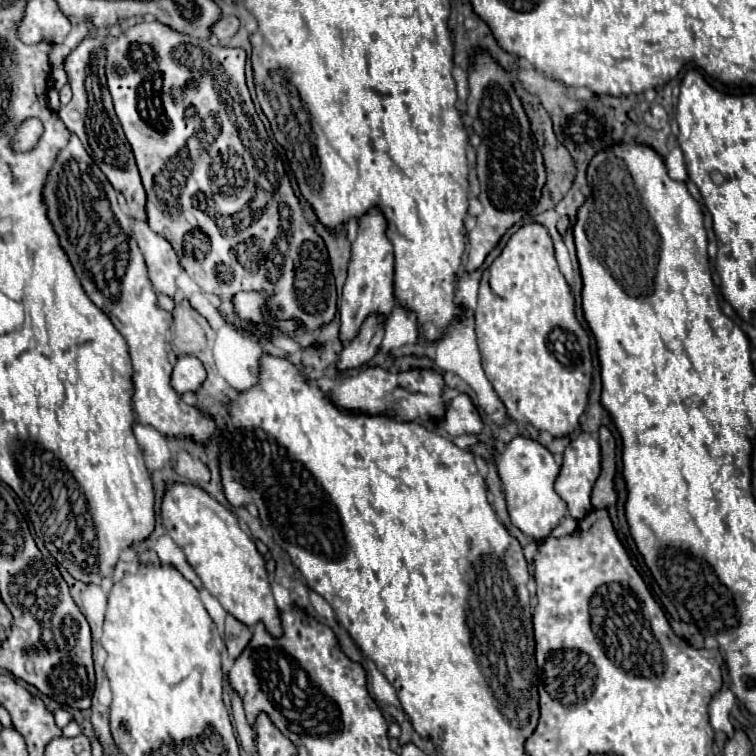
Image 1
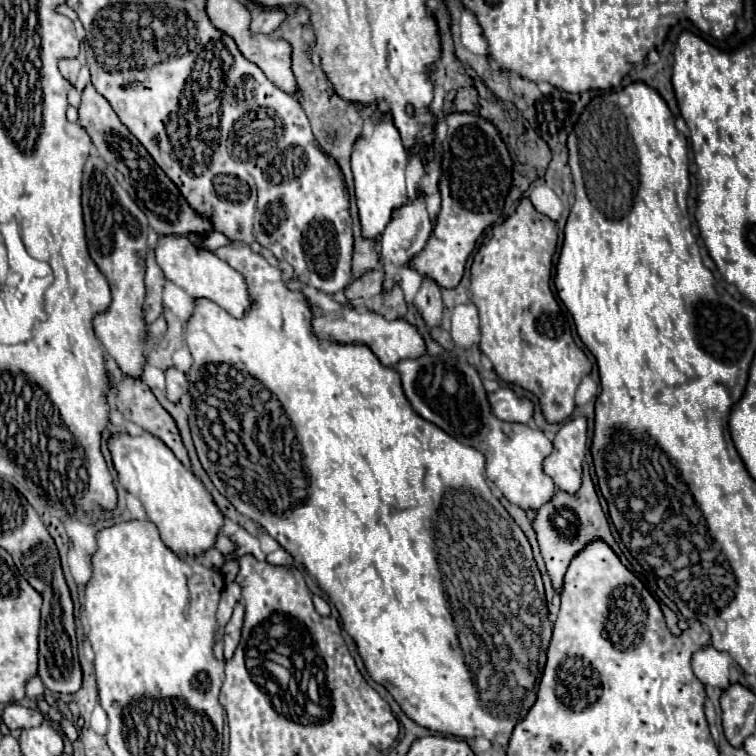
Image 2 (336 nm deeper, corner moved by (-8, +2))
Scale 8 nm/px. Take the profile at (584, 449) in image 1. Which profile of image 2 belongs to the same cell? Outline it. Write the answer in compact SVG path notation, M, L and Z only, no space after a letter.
M569 418L553 440L553 452L543 460L543 470L557 488L575 494L581 486L581 464L587 452L587 420Z

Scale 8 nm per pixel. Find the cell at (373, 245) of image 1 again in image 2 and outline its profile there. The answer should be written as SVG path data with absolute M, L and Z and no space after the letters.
M383 112L373 120L373 134L371 136L359 136L353 144L351 152L351 170L355 176L355 194L357 194L357 206L361 216L361 228L365 238L377 238L387 222L391 220L393 208L399 208L407 202L407 190L405 190L405 166L407 166L407 152L401 142L401 134L395 128L391 114Z

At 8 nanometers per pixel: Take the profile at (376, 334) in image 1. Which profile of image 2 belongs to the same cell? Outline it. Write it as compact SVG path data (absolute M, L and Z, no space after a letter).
M417 194L413 200L409 200L407 204L403 204L401 208L395 208L395 212L391 214L391 220L387 224L387 228L383 230L383 252L381 256L385 258L385 288L391 288L393 284L399 282L399 270L413 258L417 256L425 242L429 240L429 234L431 234L433 226L431 226L431 218L429 218L429 212L427 212L427 204L425 204L425 194Z

